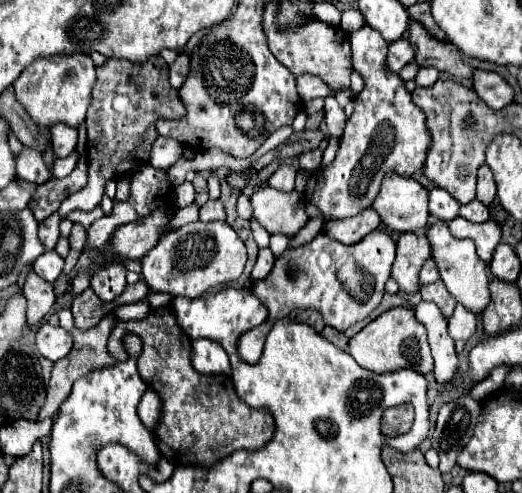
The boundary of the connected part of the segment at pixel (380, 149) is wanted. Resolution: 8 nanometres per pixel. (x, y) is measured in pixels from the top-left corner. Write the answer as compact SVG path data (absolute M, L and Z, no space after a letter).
M369 25L353 31L349 41L353 69L363 77L365 89L353 99L355 109L347 119L343 137L339 139L335 161L305 185L305 197L321 211L319 217L323 223L341 221L369 209L389 171L395 171L401 177L411 177L421 171L431 141L423 111L411 101L409 91L403 87L403 79L387 69L387 41Z

